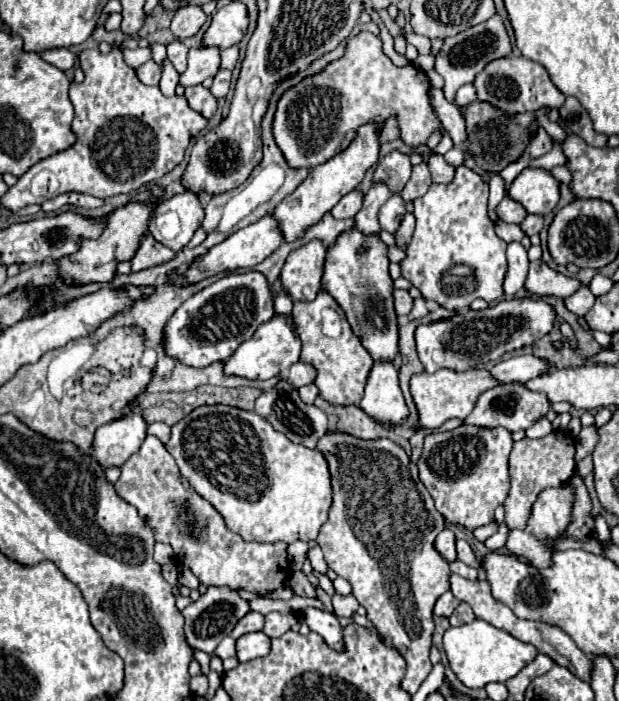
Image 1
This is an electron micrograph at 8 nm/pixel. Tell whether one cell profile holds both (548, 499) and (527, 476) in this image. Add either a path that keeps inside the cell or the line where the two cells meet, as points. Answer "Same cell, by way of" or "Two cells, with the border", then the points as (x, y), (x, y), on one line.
Two cells, with the border (509, 529), (523, 529), (526, 526), (526, 521), (530, 516), (530, 509), (540, 491), (548, 487), (560, 487), (560, 485), (569, 484)

